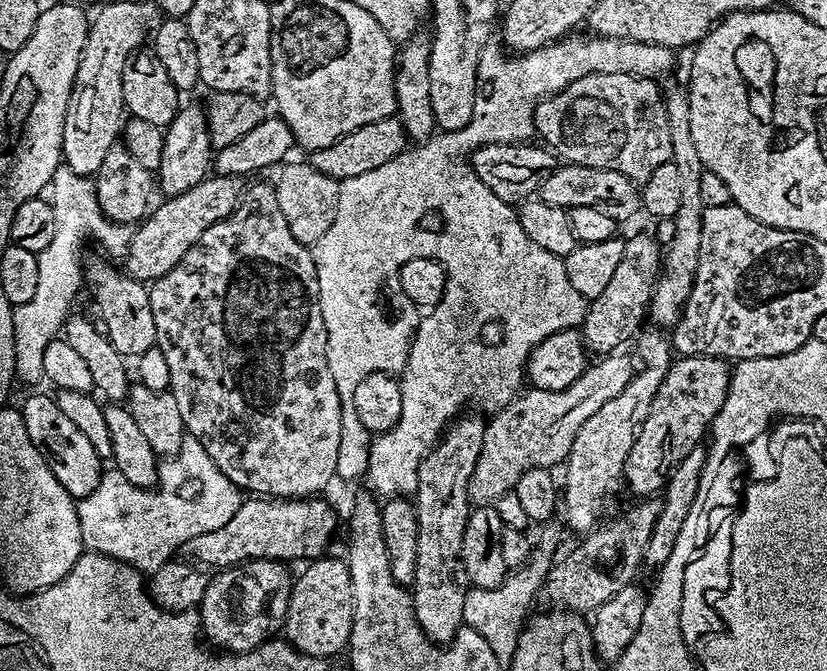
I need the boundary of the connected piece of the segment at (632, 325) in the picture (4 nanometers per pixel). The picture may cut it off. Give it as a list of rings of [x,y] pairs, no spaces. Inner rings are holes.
[[[632,236],[624,240],[622,262],[618,262],[606,290],[591,300],[584,313],[582,335],[589,353],[615,353],[619,344],[628,339],[629,343],[641,331],[643,320],[648,316],[648,306],[652,303],[652,293],[656,290],[656,281],[660,279],[661,267],[662,244],[660,246],[654,237]]]

